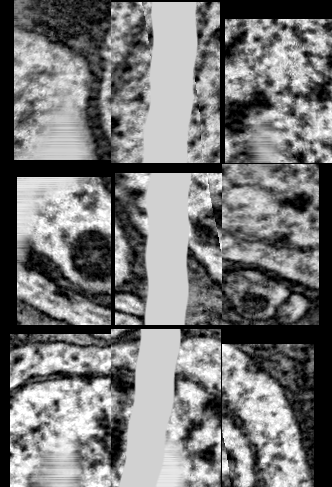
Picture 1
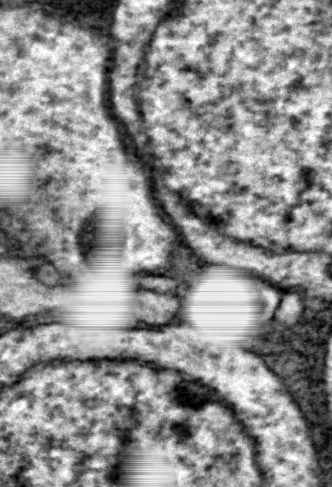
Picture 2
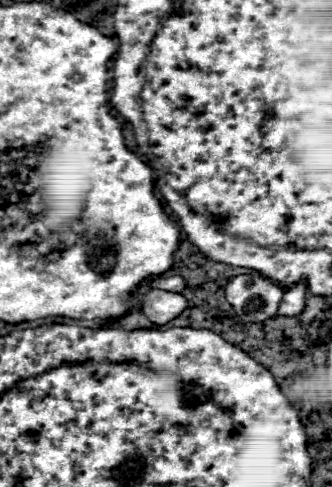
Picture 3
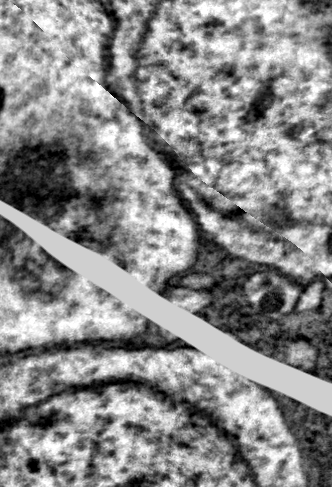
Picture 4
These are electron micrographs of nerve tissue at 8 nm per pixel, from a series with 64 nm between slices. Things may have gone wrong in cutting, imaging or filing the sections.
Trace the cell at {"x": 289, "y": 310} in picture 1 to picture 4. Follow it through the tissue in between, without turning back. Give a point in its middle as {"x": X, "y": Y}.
{"x": 312, "y": 299}

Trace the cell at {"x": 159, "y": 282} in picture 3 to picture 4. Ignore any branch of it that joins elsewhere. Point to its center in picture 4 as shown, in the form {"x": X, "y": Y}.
{"x": 199, "y": 281}

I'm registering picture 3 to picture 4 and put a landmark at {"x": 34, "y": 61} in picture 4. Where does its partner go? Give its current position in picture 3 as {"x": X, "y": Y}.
{"x": 12, "y": 74}

